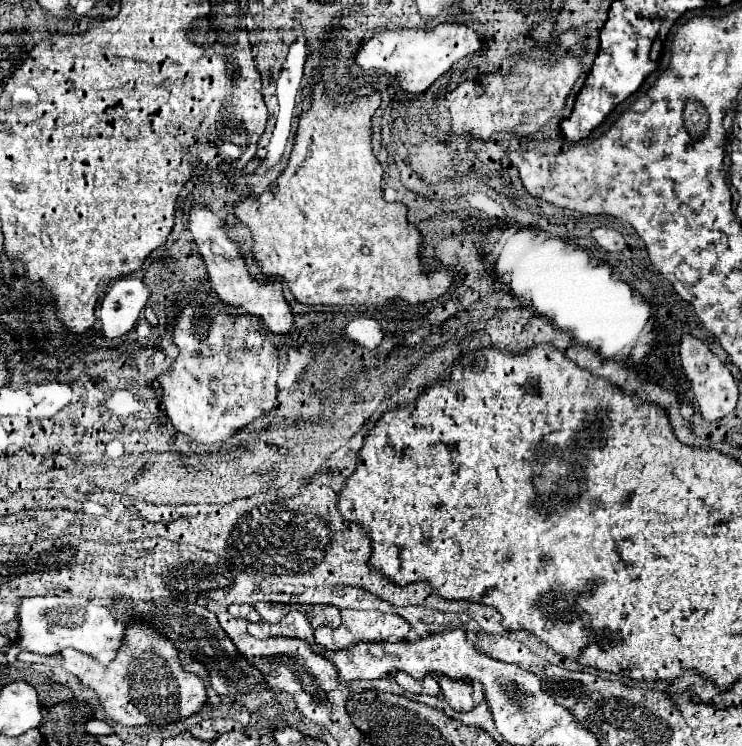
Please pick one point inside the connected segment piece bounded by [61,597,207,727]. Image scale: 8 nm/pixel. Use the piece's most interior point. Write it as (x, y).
(145, 684)

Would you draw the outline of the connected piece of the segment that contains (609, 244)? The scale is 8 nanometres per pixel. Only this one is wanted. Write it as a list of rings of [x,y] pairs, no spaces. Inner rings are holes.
[[[609,227],[593,229],[593,237],[595,237],[597,245],[603,247],[605,251],[621,251],[621,249],[625,249],[625,239],[621,237],[621,233],[613,231]]]

